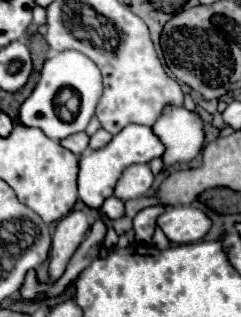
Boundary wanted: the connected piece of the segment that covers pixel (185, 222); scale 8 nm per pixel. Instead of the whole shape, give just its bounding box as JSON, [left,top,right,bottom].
[156,206,210,244]

